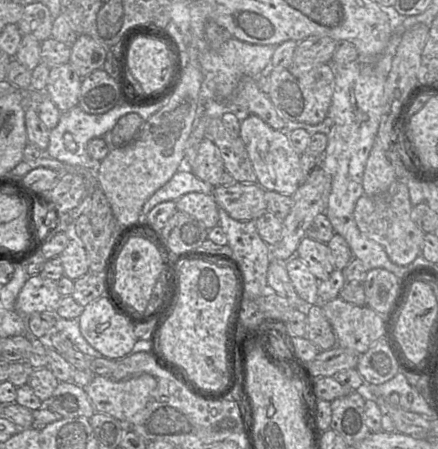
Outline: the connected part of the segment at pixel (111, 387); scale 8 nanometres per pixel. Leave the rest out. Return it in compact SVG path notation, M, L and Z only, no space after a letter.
M150 374L123 381L95 375L84 389L95 412L108 414L127 423L146 406L156 386L157 380Z

